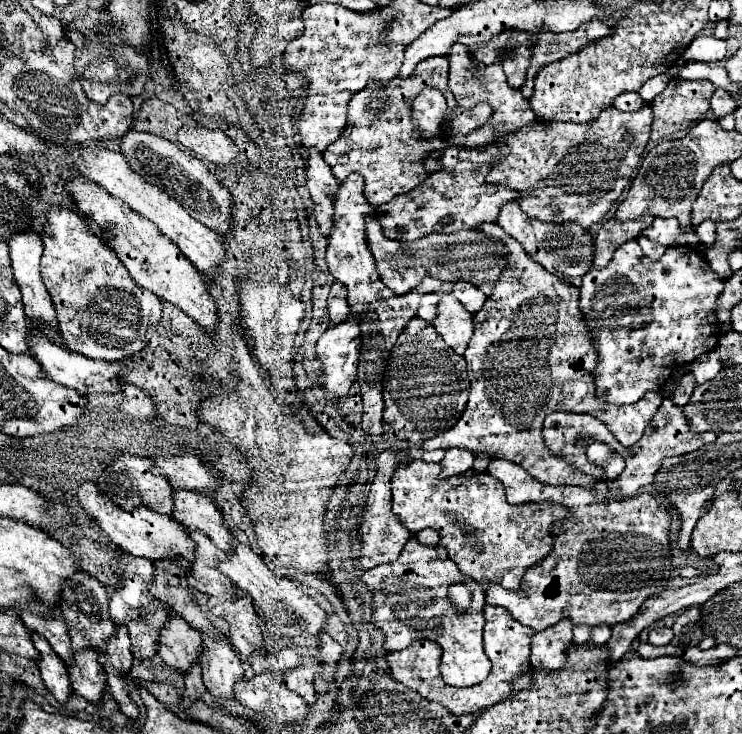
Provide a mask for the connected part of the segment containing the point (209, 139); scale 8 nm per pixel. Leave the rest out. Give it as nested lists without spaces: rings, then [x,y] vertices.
[[[196,121],[186,123],[178,131],[178,141],[198,157],[214,163],[216,167],[230,165],[238,153],[236,145],[222,129],[208,129],[198,125]]]

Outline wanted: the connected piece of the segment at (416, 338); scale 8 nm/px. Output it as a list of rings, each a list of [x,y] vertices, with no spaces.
[[[412,319],[392,347],[384,379],[384,421],[394,429],[394,435],[418,443],[448,431],[462,417],[468,393],[470,381],[466,379],[464,357],[446,347],[430,323]]]

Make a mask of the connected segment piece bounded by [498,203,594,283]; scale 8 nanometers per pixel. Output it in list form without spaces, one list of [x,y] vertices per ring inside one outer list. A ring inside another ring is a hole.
[[[508,203],[500,211],[498,225],[508,235],[512,235],[520,245],[524,245],[526,253],[534,261],[538,261],[548,273],[554,273],[568,283],[574,283],[574,277],[582,277],[584,273],[588,273],[592,269],[594,237],[588,229],[580,227],[574,221],[568,221],[568,223],[562,223],[562,225],[560,223],[544,223],[544,221],[532,219],[526,213],[522,213],[518,203]]]

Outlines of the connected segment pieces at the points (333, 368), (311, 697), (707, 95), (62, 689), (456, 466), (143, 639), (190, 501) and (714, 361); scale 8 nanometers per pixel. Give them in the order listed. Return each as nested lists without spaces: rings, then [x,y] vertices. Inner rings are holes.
[[[348,317],[348,321],[330,327],[316,345],[318,359],[324,365],[324,389],[334,395],[346,395],[356,379],[358,357],[362,349],[362,333],[358,317]]]
[[[300,667],[300,669],[292,671],[290,675],[286,675],[286,685],[292,691],[296,691],[308,705],[314,705],[318,701],[314,681],[320,673],[322,673],[320,667]]]
[[[671,79],[666,89],[652,101],[652,141],[668,139],[678,131],[688,129],[710,109],[710,99],[715,90],[710,81],[691,81],[690,88],[684,88],[686,83],[682,83],[681,88],[681,82],[675,83],[674,80]]]
[[[32,635],[32,641],[36,645],[36,649],[40,651],[40,677],[46,685],[46,689],[56,697],[58,703],[66,703],[68,697],[72,695],[72,687],[70,687],[70,679],[68,679],[68,669],[66,665],[58,659],[58,655],[52,651],[52,647],[40,637],[40,635]]]
[[[450,449],[446,451],[446,457],[442,461],[442,473],[440,477],[450,477],[450,475],[460,475],[470,471],[474,465],[474,455],[470,455],[468,451],[458,451],[458,449]]]
[[[128,553],[122,555],[114,555],[120,563],[122,563],[122,583],[120,587],[114,591],[112,599],[110,599],[110,619],[114,621],[116,627],[126,627],[130,633],[130,641],[132,641],[132,655],[136,659],[148,661],[156,655],[158,651],[158,635],[160,631],[166,627],[168,623],[168,613],[166,607],[150,593],[150,583],[154,581],[154,565],[148,559],[142,557],[130,557]]]
[[[174,491],[176,511],[172,513],[178,521],[182,521],[190,529],[200,529],[218,549],[232,555],[232,539],[234,531],[226,525],[220,509],[208,495],[200,495],[194,491]]]
[[[710,351],[708,355],[702,355],[700,359],[696,359],[692,363],[692,373],[694,373],[698,385],[714,379],[720,369],[722,369],[722,363],[720,363],[720,359],[718,359],[718,355],[714,351]]]

